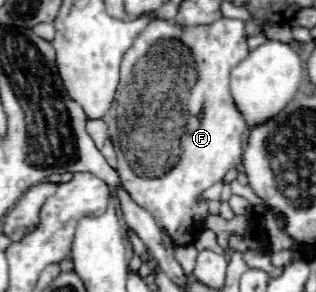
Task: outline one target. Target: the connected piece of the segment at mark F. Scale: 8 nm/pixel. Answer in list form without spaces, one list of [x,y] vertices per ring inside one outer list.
[[[223,17],[215,23],[197,27],[151,21],[123,57],[121,81],[113,101],[113,113],[117,117],[117,133],[113,133],[117,173],[121,177],[121,187],[137,205],[155,217],[157,225],[171,237],[173,245],[195,243],[207,217],[201,193],[213,183],[223,181],[229,169],[241,165],[249,129],[229,93],[229,71],[239,65],[247,53],[245,23]]]

